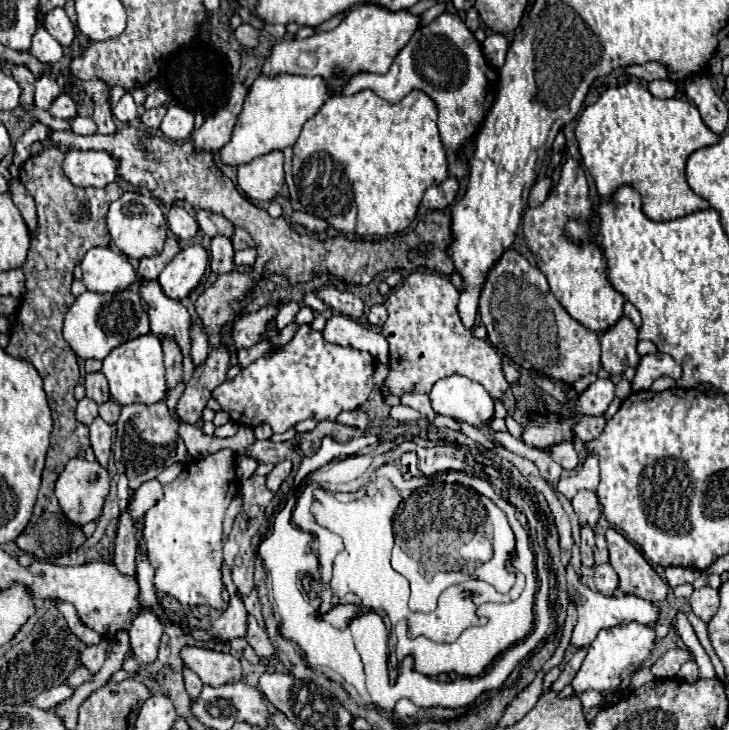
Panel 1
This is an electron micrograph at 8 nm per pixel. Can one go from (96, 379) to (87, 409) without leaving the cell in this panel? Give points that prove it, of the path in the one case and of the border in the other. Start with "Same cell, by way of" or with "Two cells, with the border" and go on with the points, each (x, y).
Two cells, with the border (86, 397), (91, 398), (92, 400), (94, 400), (94, 402), (97, 402), (99, 405)

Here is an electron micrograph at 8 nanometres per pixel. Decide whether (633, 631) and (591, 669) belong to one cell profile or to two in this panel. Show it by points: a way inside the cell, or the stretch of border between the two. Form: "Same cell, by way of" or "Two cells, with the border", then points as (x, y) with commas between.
Same cell, by way of (607, 664)

